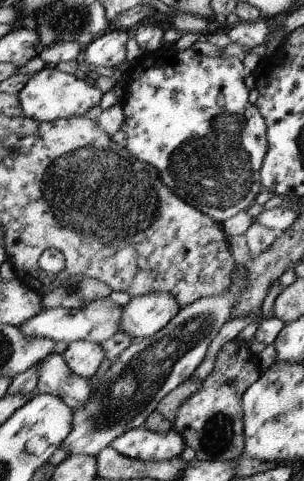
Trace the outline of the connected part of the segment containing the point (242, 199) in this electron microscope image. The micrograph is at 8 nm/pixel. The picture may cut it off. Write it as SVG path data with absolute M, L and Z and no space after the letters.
M158 47L152 52L146 53L140 60L130 62L128 70L124 73L123 78L126 79L124 101L121 104L123 110L123 123L121 130L126 134L126 145L130 156L137 158L139 161L147 162L153 166L159 174L160 181L166 185L172 193L190 206L198 209L200 212L207 214L217 223L222 223L226 218L234 216L240 210L246 211L251 204L254 203L256 195L262 191L259 183L259 168L266 152L267 140L265 137L265 122L262 115L258 112L255 105L248 101L248 88L244 79L247 72L244 70L241 61L237 57L226 57L224 59L218 57L208 57L200 52L195 52L188 47L182 53L172 47Z

